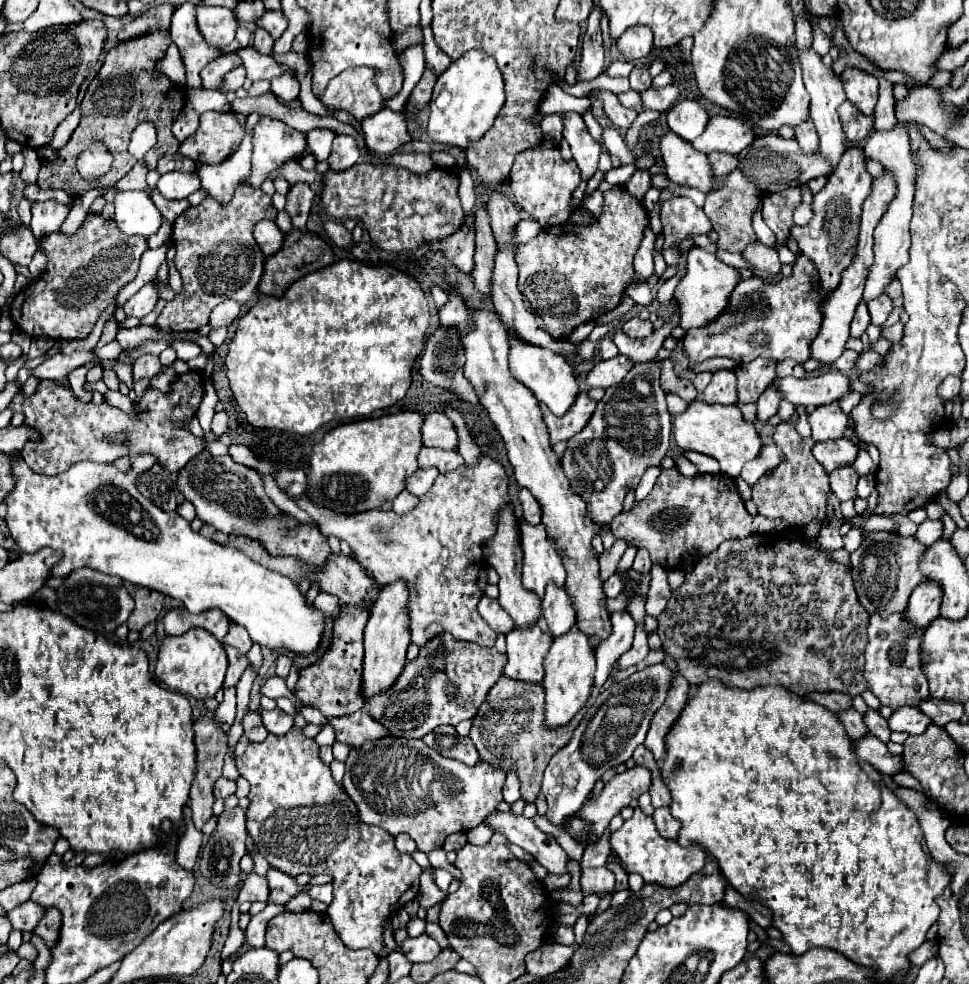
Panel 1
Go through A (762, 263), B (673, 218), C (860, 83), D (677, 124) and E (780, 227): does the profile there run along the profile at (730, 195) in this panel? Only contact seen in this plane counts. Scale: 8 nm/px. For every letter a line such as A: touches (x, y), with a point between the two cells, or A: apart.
A: touches (749, 244)
B: touches (708, 218)
C: apart
D: apart
E: touches (762, 201)

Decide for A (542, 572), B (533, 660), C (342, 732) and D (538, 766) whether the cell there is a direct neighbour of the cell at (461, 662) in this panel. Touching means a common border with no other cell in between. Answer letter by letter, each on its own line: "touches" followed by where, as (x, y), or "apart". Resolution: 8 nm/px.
A: apart
B: touches (505, 664)
C: touches (377, 720)
D: touches (486, 695)

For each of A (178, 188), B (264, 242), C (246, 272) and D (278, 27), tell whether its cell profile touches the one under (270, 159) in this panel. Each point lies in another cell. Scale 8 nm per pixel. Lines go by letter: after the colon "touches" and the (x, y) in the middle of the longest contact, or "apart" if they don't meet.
A: apart
B: apart
C: touches (252, 185)
D: apart

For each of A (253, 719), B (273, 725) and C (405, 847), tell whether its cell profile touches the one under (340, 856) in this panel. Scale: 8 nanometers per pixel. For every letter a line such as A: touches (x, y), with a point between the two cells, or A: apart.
A: touches (260, 741)
B: touches (281, 735)
C: touches (399, 850)

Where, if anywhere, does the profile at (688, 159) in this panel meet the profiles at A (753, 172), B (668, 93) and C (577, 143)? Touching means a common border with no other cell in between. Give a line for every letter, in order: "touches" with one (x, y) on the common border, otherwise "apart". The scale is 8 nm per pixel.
A: apart
B: apart
C: apart

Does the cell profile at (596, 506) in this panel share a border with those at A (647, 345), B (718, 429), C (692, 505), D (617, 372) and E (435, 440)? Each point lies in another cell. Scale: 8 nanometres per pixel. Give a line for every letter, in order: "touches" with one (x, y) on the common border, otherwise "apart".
A: touches (644, 361)
B: touches (671, 428)
C: touches (614, 517)
D: touches (622, 379)
E: apart

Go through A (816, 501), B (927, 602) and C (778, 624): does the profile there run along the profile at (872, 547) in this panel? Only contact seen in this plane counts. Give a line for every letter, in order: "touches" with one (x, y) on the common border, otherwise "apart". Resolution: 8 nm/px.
A: apart
B: touches (911, 594)
C: touches (853, 583)

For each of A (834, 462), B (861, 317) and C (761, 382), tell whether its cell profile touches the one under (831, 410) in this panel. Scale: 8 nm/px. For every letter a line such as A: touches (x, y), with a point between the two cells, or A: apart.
A: touches (829, 440)
B: apart
C: apart

